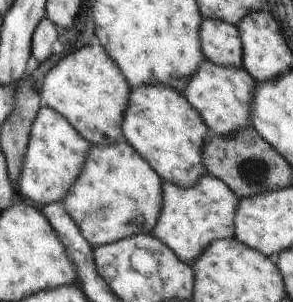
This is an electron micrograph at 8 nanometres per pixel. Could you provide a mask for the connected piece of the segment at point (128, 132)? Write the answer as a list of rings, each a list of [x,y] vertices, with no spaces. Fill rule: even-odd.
[[[163,85],[131,89],[122,122],[122,137],[154,168],[164,182],[189,188],[207,173],[203,149],[211,134],[201,115],[174,88]]]

